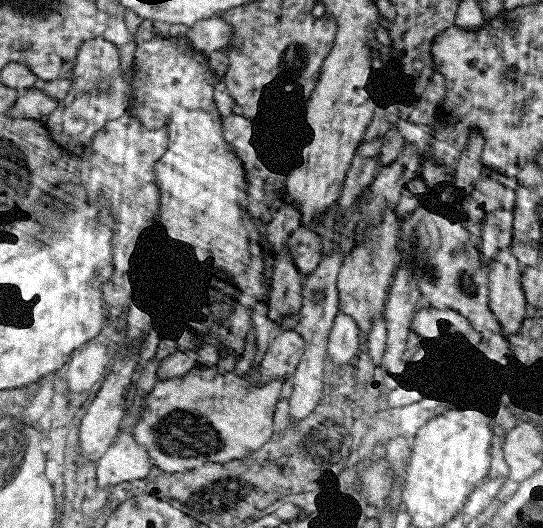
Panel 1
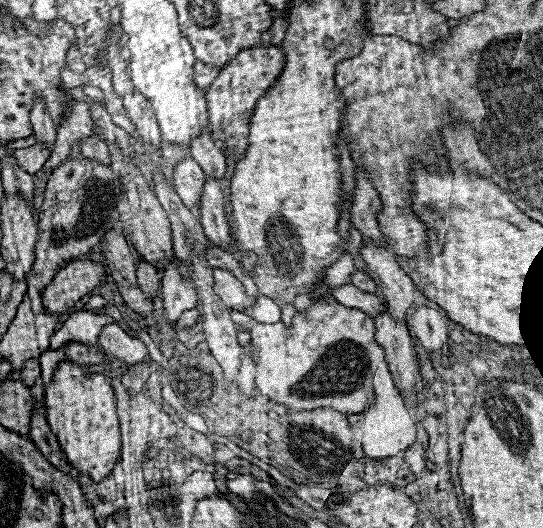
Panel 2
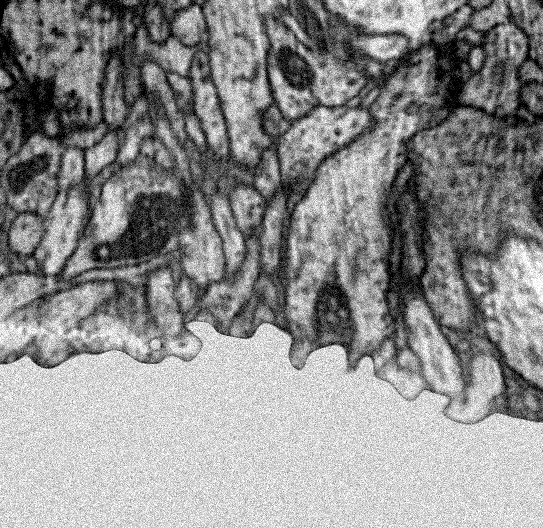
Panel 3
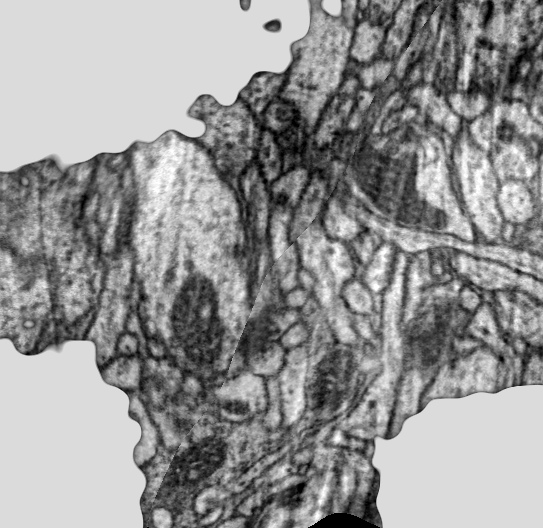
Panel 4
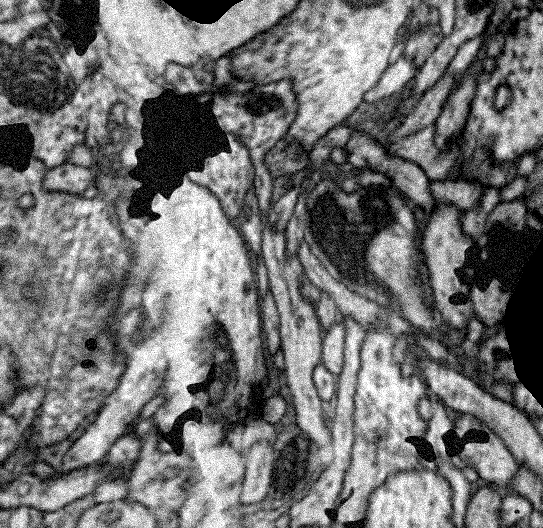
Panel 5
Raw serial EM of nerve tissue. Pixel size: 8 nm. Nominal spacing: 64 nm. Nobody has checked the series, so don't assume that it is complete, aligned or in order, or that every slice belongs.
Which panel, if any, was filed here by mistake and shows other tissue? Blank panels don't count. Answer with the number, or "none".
none

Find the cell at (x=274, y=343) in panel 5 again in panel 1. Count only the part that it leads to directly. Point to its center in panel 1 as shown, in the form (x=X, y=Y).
(x=283, y=355)

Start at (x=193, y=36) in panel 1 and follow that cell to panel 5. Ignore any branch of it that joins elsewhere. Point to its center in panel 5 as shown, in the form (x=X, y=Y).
(x=181, y=78)

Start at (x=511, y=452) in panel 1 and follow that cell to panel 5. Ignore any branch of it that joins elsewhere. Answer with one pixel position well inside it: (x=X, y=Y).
(x=484, y=512)

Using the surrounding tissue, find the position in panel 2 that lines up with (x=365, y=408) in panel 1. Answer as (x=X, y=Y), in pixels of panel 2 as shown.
(x=161, y=355)

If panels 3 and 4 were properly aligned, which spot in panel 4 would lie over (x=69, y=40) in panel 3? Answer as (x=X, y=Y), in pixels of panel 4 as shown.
(x=493, y=14)

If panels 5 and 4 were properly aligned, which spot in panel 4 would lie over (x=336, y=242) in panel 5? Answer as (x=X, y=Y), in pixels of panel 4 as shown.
(x=379, y=181)

